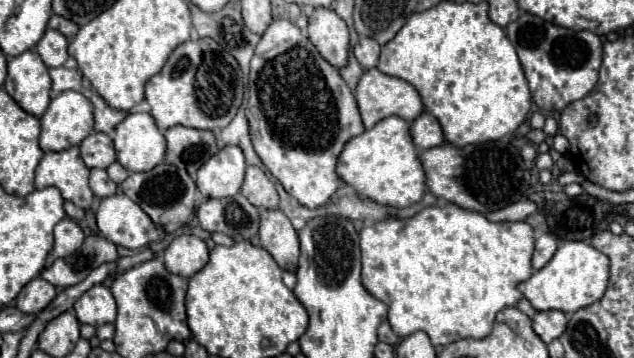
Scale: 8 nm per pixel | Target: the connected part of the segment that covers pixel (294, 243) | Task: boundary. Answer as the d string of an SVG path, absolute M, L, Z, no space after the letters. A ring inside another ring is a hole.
M280 210L260 212L260 244L272 254L280 268L296 272L300 258L300 242L294 226Z

